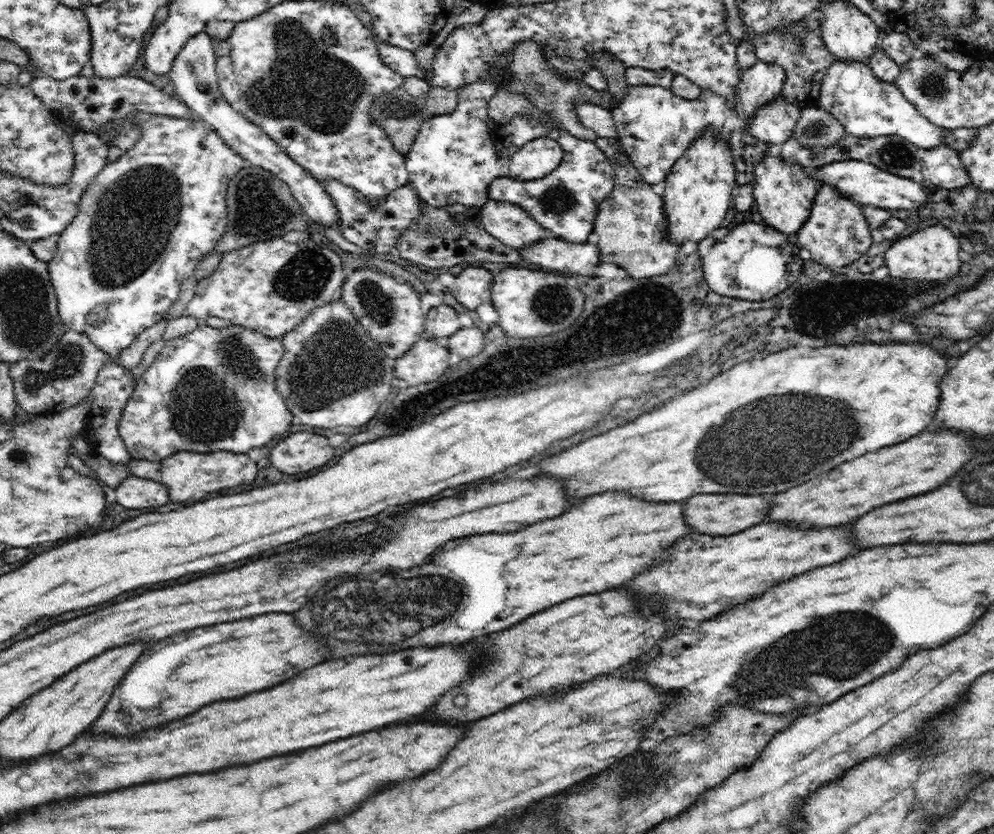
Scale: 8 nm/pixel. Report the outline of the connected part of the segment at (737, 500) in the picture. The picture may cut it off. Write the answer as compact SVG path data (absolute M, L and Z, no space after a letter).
M696 494L688 500L688 520L700 530L708 534L736 534L742 532L754 524L760 524L766 520L766 514L770 512L770 502L764 496L726 496L726 494Z

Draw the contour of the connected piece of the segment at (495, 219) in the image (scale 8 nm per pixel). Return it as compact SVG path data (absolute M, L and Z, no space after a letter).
M489 198L481 208L480 217L486 232L504 245L518 250L535 242L556 237L513 202Z

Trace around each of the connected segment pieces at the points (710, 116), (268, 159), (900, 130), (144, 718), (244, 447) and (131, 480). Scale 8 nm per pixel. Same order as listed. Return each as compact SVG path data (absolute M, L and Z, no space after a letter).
M632 85L611 113L617 130L616 138L626 157L644 182L658 184L668 176L688 146L705 134L706 128L714 128L713 132L721 134L722 125L726 122L726 110L726 101L716 93L686 100L663 86Z
M204 30L186 41L178 56L173 60L169 76L173 82L175 94L204 123L216 131L218 137L252 165L260 166L283 180L292 191L294 198L300 203L307 218L324 226L338 227L336 206L333 197L325 191L324 185L318 182L301 164L294 162L281 148L262 130L261 126L250 122L240 110L236 111L224 98L220 90L216 72L217 56L214 55L211 36Z
M834 60L823 76L819 96L814 103L837 118L847 135L857 138L875 138L897 135L923 149L946 145L946 129L934 125L902 94L894 83L883 82L866 62Z
M260 614L256 618L242 618L238 622L222 622L216 626L196 628L190 632L182 632L170 638L164 638L156 650L150 644L138 662L128 670L128 676L122 678L118 690L114 690L110 702L100 714L98 722L92 724L94 734L112 734L112 736L134 736L148 728L164 726L172 720L180 720L184 716L194 714L202 706L218 700L230 700L246 696L248 692L258 692L280 682L290 680L298 672L324 662L330 656L326 644L316 640L310 634L304 634L300 626L294 622L292 614Z
M229 323L222 328L198 324L189 333L168 340L150 368L137 378L131 398L118 420L118 432L130 456L160 462L182 450L204 454L228 450L246 454L250 448L262 448L268 442L286 436L293 414L276 390L276 367L284 353L282 339L269 338L250 328Z
M132 474L128 475L114 492L116 502L127 509L164 506L168 502L168 490L164 484Z

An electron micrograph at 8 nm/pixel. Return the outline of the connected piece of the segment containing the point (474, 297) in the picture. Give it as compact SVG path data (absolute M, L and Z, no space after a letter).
M466 268L450 282L452 295L472 312L480 304L491 302L493 275L484 268Z

